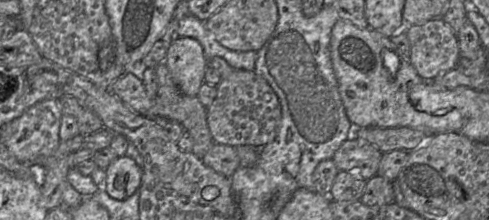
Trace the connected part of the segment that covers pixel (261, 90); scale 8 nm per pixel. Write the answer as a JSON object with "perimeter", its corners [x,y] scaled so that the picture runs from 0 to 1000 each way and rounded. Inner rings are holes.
{"perimeter":[[[476,318],[442,391],[444,432],[423,491],[423,559],[438,650],[534,673],[564,614],[577,500],[569,436],[521,323]]]}

